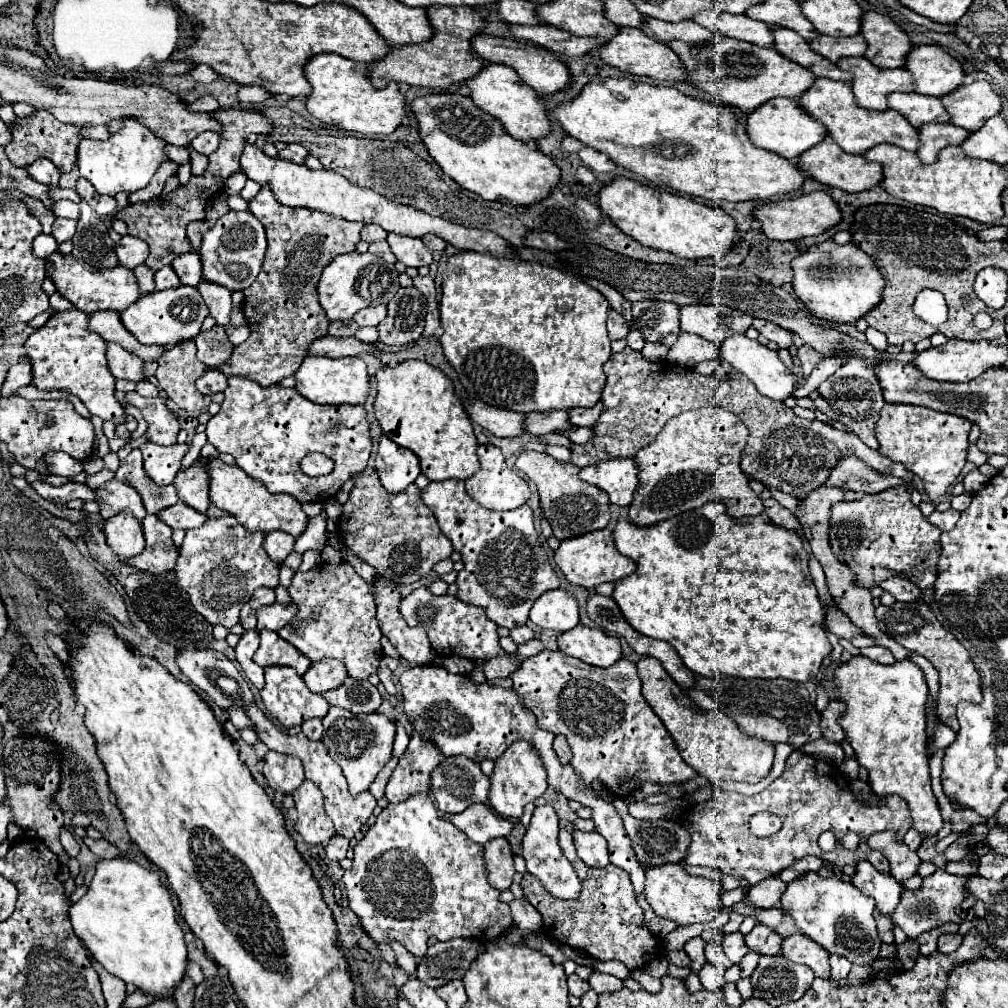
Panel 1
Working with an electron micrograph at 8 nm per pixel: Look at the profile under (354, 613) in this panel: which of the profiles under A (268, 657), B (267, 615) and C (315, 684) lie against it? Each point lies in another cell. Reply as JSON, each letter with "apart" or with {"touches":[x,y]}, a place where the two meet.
{"A":{"touches":[293,646]},"B":{"touches":[292,616]},"C":{"touches":[336,659]}}

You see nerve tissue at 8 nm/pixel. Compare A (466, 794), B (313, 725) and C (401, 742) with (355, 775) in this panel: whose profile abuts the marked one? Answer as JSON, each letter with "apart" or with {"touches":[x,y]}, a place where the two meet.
{"A":"apart","B":{"touches":[323,729]},"C":{"touches":[393,738]}}

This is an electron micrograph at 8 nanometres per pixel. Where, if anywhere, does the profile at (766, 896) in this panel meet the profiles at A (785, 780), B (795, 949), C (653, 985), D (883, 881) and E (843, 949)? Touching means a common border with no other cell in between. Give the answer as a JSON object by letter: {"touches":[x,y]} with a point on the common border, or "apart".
{"A":{"touches":[764,878]},"B":"apart","C":"apart","D":"apart","E":{"touches":[781,894]}}

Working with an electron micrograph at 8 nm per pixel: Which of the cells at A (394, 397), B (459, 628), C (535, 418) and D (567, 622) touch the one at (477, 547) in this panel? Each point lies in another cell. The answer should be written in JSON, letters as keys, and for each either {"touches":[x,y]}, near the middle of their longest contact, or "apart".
{"A":{"touches":[447,479]},"B":{"touches":[478,607]},"C":"apart","D":{"touches":[538,597]}}

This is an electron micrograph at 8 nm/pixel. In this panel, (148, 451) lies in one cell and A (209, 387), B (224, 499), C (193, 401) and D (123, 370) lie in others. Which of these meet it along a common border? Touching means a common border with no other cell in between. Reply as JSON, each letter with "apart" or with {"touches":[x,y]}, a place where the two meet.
{"A":"apart","B":"apart","C":"apart","D":"apart"}

